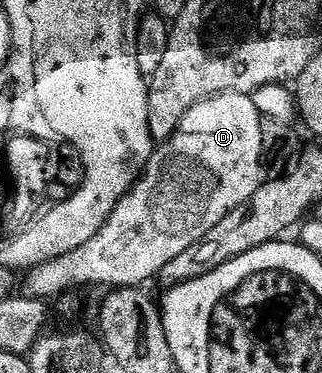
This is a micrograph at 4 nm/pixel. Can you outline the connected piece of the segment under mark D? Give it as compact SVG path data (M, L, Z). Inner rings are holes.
M216 94L213 98L204 98L198 104L194 104L194 108L190 108L190 112L186 112L186 116L181 120L179 126L176 127L175 134L168 141L159 143L153 149L152 159L144 166L140 177L136 179L135 184L128 191L128 195L116 205L114 212L97 229L100 231L97 234L90 235L81 246L73 245L65 252L64 256L58 256L57 259L50 260L48 263L38 264L23 275L23 297L41 300L49 300L48 298L56 297L56 299L59 299L61 296L64 296L59 296L59 294L64 294L67 290L76 290L79 286L104 286L103 288L134 286L140 288L148 284L144 282L150 281L151 278L155 279L159 275L160 270L166 268L166 264L170 264L170 260L174 260L174 256L182 256L182 252L186 252L186 248L198 244L202 240L202 236L206 236L206 232L210 232L210 228L214 228L214 224L218 224L218 220L222 220L222 216L234 212L234 208L246 204L254 196L254 192L258 192L258 188L266 178L264 153L262 152L262 124L260 120L261 116L258 108L254 108L251 97L247 94Z

